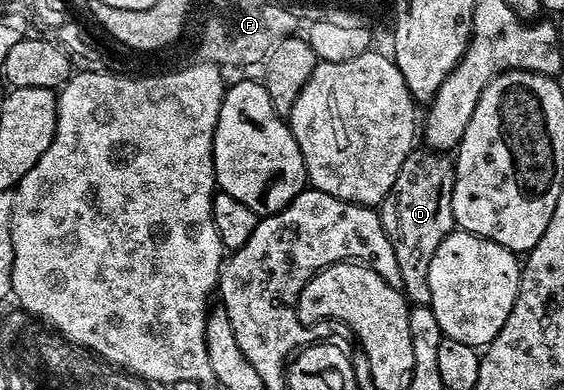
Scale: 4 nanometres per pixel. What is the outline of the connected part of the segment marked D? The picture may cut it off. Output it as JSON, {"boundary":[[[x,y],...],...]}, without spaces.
{"boundary":[[[415,149],[403,161],[403,169],[399,169],[395,185],[380,204],[381,224],[392,243],[392,251],[397,258],[396,274],[410,304],[428,306],[430,285],[427,273],[431,257],[435,257],[435,249],[439,249],[441,242],[455,229],[451,209],[454,174],[455,163],[448,154],[432,149]]]}

